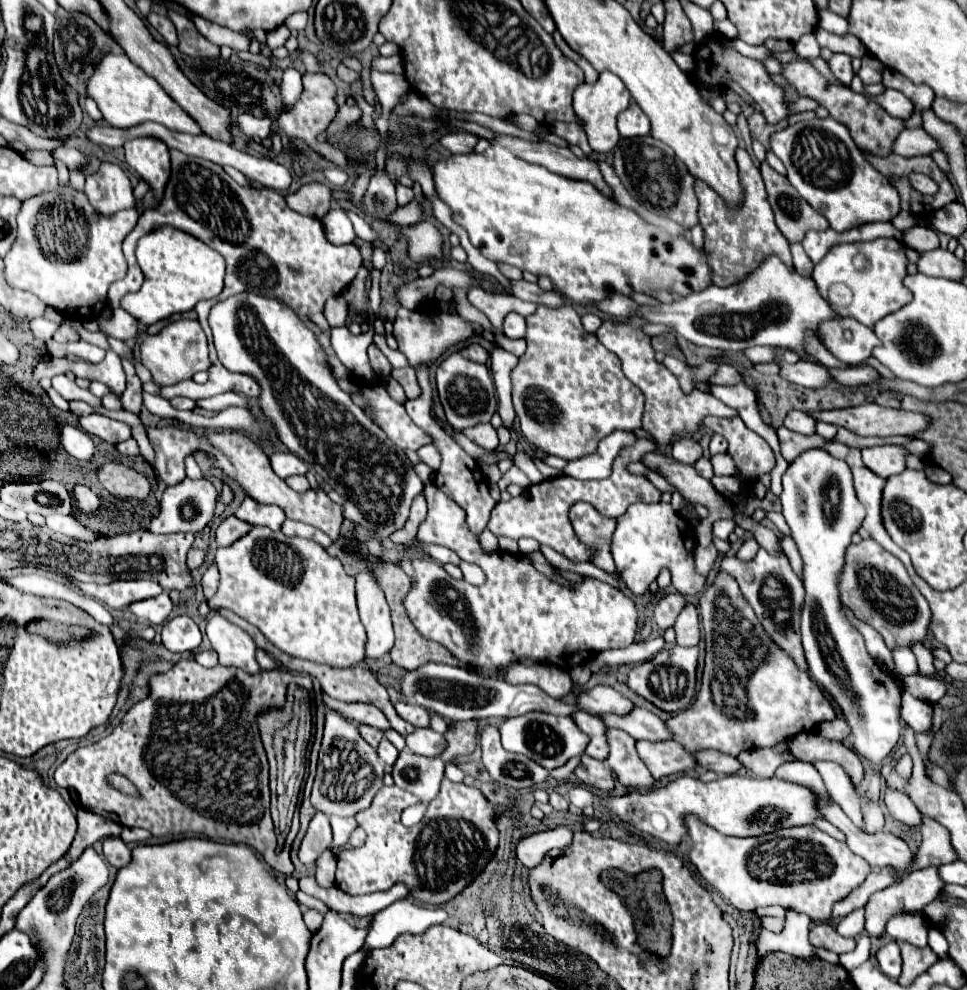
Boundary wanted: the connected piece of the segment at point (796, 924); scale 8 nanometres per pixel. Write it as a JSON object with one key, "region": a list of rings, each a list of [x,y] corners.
{"region":[[[788,909],[784,917],[784,929],[780,933],[770,933],[764,927],[760,927],[758,939],[754,941],[756,951],[758,951],[756,963],[760,963],[770,951],[782,951],[782,953],[790,953],[802,959],[812,957],[814,945],[808,941],[810,925],[812,925],[812,919],[808,915]]]}

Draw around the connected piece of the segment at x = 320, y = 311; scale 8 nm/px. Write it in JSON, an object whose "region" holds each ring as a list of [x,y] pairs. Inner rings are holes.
{"region":[[[170,149],[170,161],[172,161],[172,177],[168,181],[168,187],[164,191],[164,203],[160,203],[156,209],[144,211],[138,219],[138,225],[134,231],[124,239],[122,253],[128,263],[128,273],[120,283],[114,283],[108,291],[108,303],[112,309],[120,305],[120,299],[126,293],[134,293],[142,287],[142,271],[136,263],[134,251],[136,243],[142,235],[148,231],[160,227],[160,225],[172,225],[186,233],[192,233],[206,245],[210,245],[214,251],[218,251],[226,259],[226,285],[222,293],[212,301],[200,301],[194,309],[198,313],[198,321],[202,329],[208,335],[210,343],[210,369],[208,369],[208,381],[204,385],[172,385],[172,387],[160,387],[160,397],[172,399],[172,397],[188,397],[188,399],[204,399],[218,393],[234,391],[246,397],[258,397],[260,387],[256,387],[256,381],[248,379],[240,373],[228,373],[222,363],[216,357],[214,345],[212,345],[212,333],[208,329],[208,311],[218,299],[226,299],[234,293],[250,291],[256,295],[268,295],[278,297],[288,303],[300,315],[300,319],[314,332],[322,345],[328,365],[332,369],[334,377],[350,379],[350,371],[340,363],[340,359],[334,355],[330,343],[331,327],[324,316],[324,305],[328,297],[340,295],[356,277],[362,257],[356,245],[332,245],[326,235],[320,219],[304,217],[296,211],[292,211],[284,197],[272,189],[246,189],[240,187],[228,173],[206,159],[200,157],[188,157],[182,151]]]}

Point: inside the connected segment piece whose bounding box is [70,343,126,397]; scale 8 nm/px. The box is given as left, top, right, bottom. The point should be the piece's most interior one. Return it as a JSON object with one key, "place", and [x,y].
{"place":[110,372]}

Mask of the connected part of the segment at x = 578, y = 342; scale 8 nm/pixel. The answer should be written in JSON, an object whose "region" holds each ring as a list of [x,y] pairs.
{"region":[[[538,305],[536,313],[526,317],[526,323],[528,349],[512,369],[512,403],[520,419],[520,431],[530,445],[544,451],[546,455],[556,455],[570,461],[596,451],[600,439],[612,431],[636,431],[642,427],[644,395],[640,395],[636,385],[628,383],[620,371],[620,361],[616,355],[612,355],[612,351],[608,351],[596,339],[596,335],[584,331],[580,315],[572,309],[572,305],[558,309]]]}

